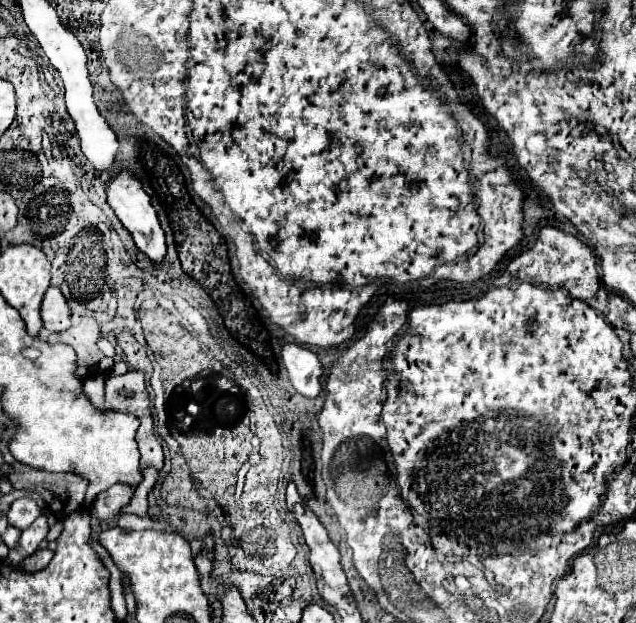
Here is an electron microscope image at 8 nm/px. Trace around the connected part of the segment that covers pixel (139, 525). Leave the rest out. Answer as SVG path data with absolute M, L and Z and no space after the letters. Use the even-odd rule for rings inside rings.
M122 514L118 518L118 526L124 528L124 530L146 530L146 528L152 528L154 522L152 522L152 518L140 518L140 516L134 516L134 514Z

